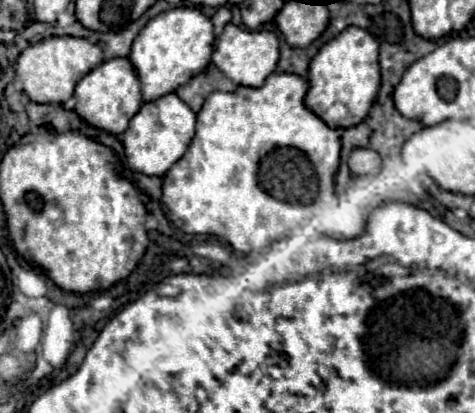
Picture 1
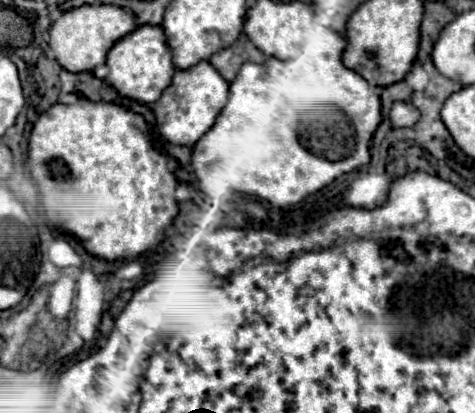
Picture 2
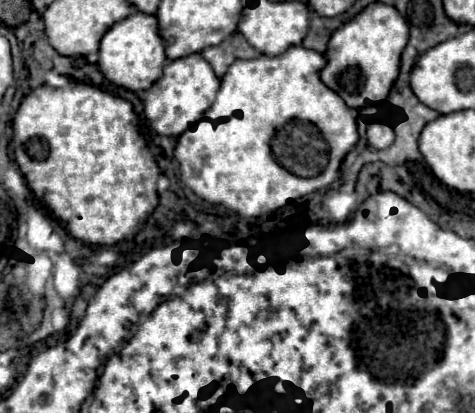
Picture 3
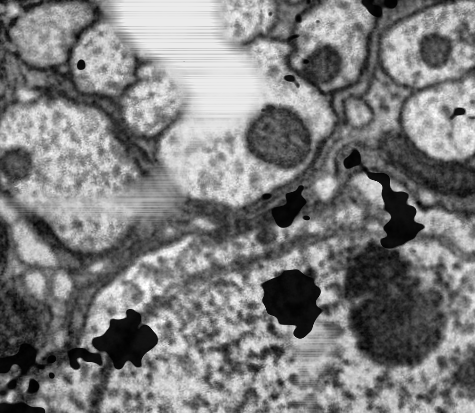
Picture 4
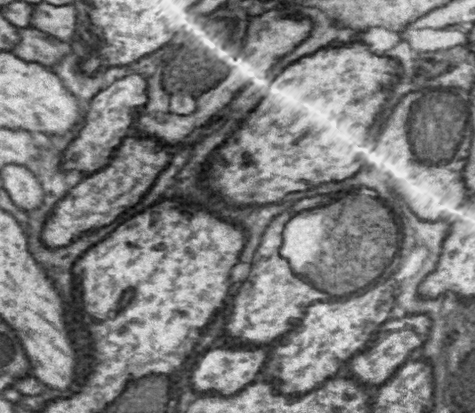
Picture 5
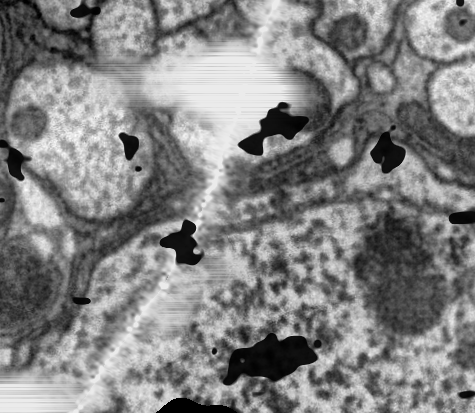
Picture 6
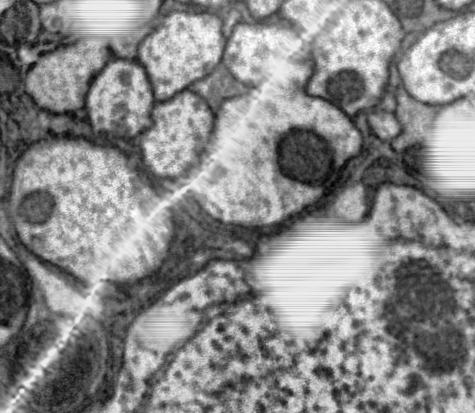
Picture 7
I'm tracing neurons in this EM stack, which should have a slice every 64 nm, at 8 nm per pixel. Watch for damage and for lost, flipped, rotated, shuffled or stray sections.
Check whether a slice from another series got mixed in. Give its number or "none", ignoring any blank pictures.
5

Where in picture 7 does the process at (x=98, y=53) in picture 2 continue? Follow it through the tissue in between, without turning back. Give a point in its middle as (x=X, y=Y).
(x=59, y=82)

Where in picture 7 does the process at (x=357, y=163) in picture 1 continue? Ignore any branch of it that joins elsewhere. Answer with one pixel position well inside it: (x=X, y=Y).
(x=385, y=124)

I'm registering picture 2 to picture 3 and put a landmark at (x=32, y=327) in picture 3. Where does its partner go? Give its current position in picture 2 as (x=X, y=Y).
(x=62, y=344)

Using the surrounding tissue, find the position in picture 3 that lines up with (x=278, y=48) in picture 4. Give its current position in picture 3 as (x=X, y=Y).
(x=308, y=58)

